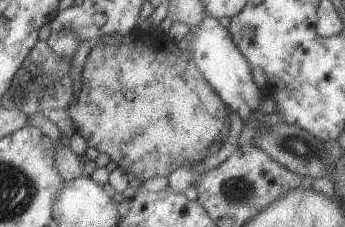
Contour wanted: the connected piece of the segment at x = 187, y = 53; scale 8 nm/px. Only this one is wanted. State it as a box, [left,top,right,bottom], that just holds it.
[68,32,230,182]

